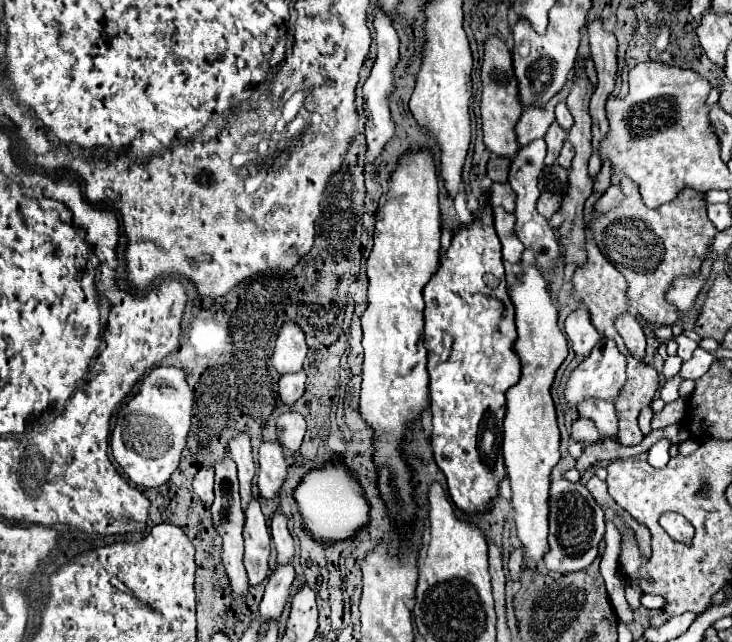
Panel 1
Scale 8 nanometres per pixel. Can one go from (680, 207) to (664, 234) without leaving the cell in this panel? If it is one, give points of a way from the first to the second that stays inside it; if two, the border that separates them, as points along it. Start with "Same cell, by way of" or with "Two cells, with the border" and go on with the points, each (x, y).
Same cell, by way of (660, 231)

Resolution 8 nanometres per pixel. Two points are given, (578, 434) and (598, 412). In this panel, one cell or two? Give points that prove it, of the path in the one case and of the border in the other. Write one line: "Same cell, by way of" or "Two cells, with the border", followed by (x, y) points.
Two cells, with the border (580, 416), (591, 419), (596, 424), (596, 427), (598, 428), (599, 434), (601, 434), (601, 436)

